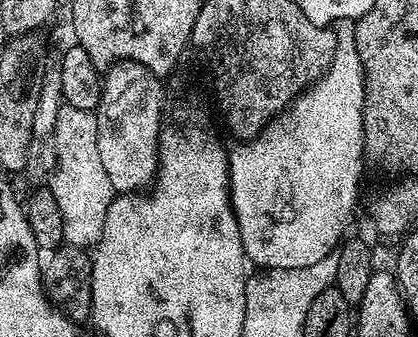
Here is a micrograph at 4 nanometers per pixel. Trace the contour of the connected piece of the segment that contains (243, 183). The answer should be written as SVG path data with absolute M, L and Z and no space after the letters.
M344 19L332 24L331 29L337 38L333 63L325 70L324 75L309 88L301 92L287 110L272 119L254 139L238 142L237 148L229 151L229 201L233 204L233 212L239 225L239 233L243 241L245 258L254 268L278 271L279 269L303 269L303 265L315 265L315 261L323 261L323 257L334 254L342 242L345 230L349 227L349 218L357 207L357 186L361 183L361 162L366 162L365 134L363 133L363 105L365 104L365 70L359 61L359 49L355 45L356 22Z

